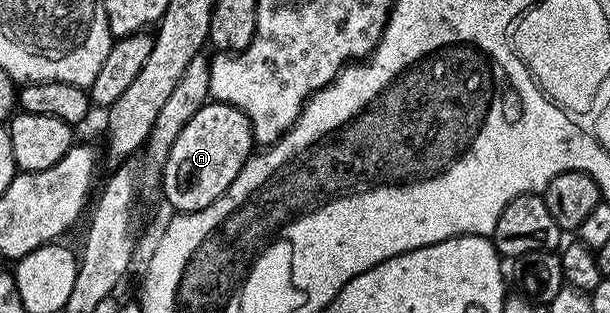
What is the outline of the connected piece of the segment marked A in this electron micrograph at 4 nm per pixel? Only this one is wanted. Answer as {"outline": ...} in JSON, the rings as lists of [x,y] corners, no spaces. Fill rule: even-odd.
{"outline":[[[212,101],[203,105],[195,115],[182,127],[178,139],[174,139],[174,147],[170,147],[170,155],[162,170],[164,176],[164,197],[169,206],[177,214],[197,213],[202,207],[210,207],[238,179],[238,171],[247,163],[254,152],[254,138],[250,119],[238,107],[227,105],[221,101]]]}

